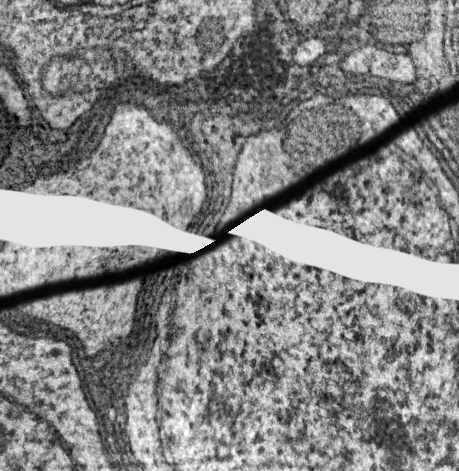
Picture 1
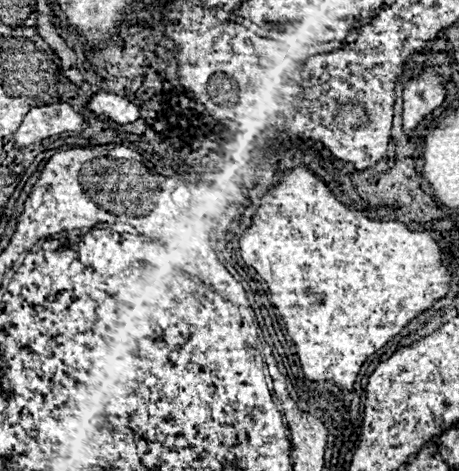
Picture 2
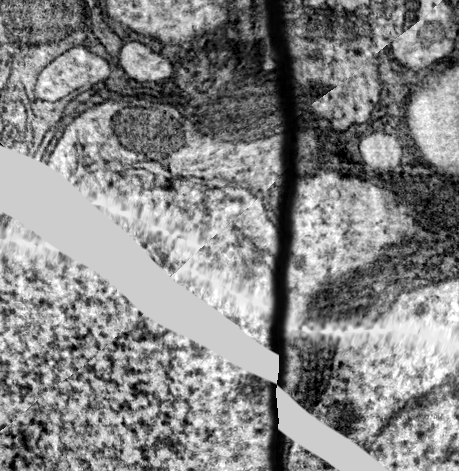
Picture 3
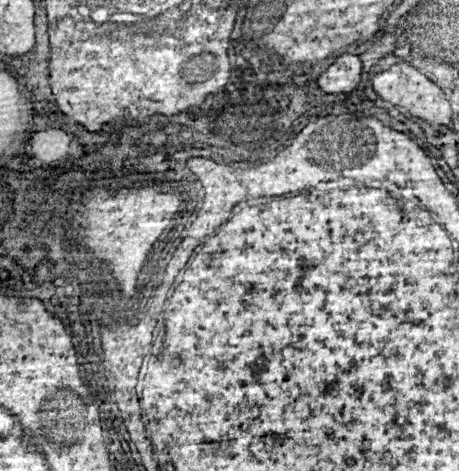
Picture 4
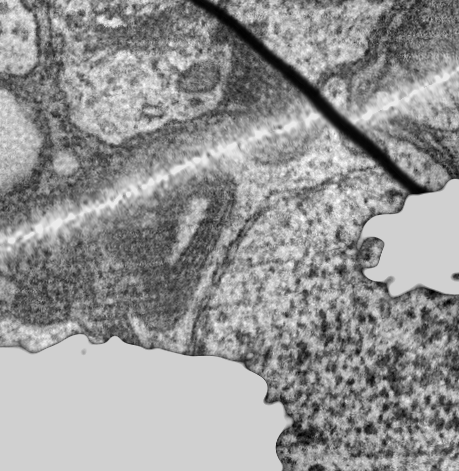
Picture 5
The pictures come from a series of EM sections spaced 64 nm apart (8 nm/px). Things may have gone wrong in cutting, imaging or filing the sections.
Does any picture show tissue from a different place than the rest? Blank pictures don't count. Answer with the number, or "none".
none

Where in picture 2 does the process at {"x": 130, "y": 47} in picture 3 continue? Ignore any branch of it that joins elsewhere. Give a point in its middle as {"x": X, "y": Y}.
{"x": 104, "y": 105}

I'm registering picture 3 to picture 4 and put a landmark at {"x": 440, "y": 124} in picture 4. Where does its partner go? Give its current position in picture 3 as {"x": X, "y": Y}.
{"x": 43, "y": 102}

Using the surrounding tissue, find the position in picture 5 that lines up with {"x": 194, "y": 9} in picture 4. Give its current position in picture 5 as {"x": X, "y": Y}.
{"x": 197, "y": 16}

